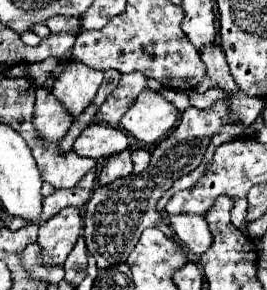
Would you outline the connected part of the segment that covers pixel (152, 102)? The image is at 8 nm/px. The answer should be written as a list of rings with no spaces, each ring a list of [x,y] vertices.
[[[144,90],[124,114],[122,128],[144,144],[164,138],[178,120],[178,110],[160,92]]]

